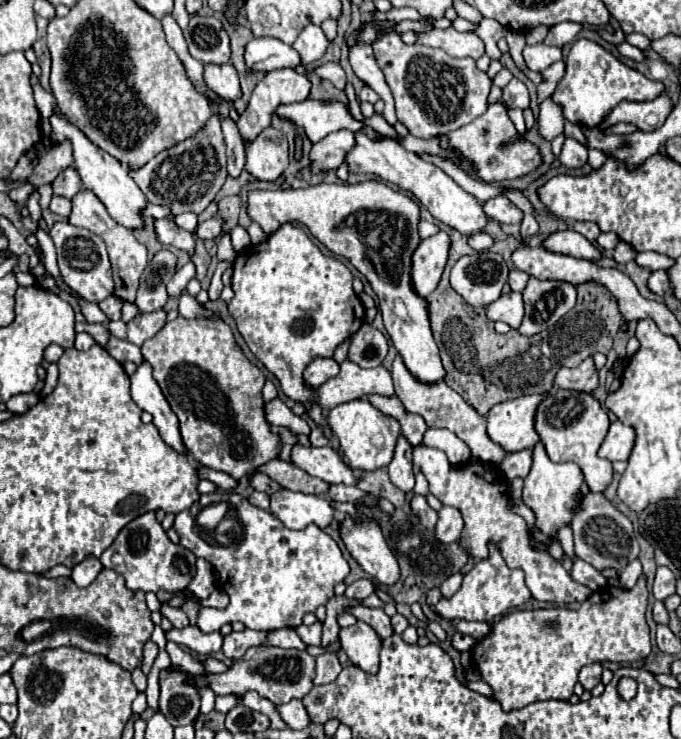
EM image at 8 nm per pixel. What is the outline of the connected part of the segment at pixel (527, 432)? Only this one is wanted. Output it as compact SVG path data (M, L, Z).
M547 393L523 395L495 405L487 413L487 433L491 441L499 443L505 453L517 449L533 449L539 439L535 431L535 413Z

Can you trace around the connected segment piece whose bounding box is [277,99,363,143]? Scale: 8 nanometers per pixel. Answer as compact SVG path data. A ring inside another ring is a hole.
M307 99L293 105L281 105L281 109L277 109L277 115L289 117L295 125L303 127L313 143L321 141L323 137L327 137L337 129L359 131L363 127L363 123L355 121L351 113L345 109L345 105L339 101L325 103Z

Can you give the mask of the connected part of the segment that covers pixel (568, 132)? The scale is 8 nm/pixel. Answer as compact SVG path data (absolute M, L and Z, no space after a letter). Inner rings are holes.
M565 121L565 137L575 139L577 143L581 143L581 145L585 145L585 147L587 147L587 137L583 135L581 127L579 127L579 125L573 125L571 121Z

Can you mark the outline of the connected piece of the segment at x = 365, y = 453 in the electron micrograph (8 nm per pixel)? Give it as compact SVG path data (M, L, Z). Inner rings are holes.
M347 401L343 405L337 405L329 411L329 427L333 435L339 441L339 451L343 457L347 457L347 463L351 469L361 471L375 471L379 467L387 467L393 459L395 443L401 435L401 425L397 419L383 415L377 407L373 407L369 401Z

